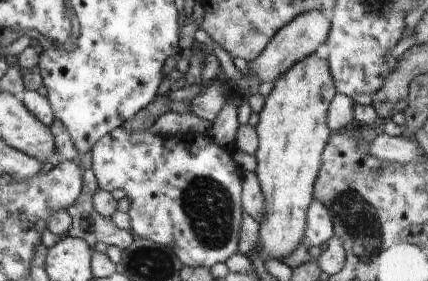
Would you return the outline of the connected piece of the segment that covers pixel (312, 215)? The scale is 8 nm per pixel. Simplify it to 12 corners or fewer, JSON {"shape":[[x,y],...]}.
{"shape":[[314,199],[307,210],[304,244],[322,246],[333,235],[328,209]]}

